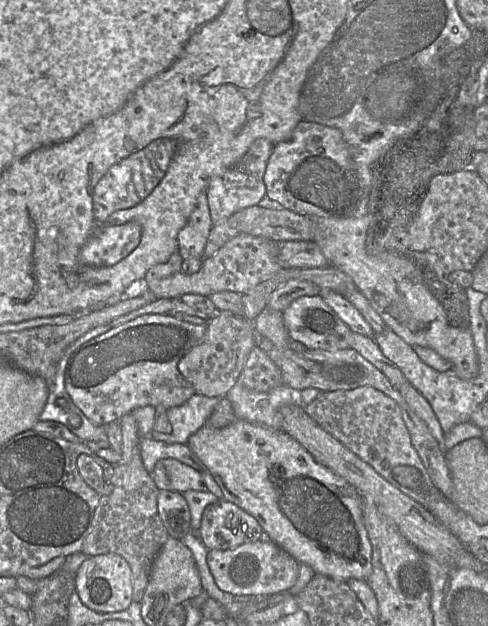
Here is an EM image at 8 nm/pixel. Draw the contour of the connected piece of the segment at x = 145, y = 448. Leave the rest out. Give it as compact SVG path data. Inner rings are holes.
M150 436L140 439L140 456L146 471L150 474L155 464L166 458L176 459L197 470L204 482L205 489L213 493L218 499L223 499L223 493L212 477L207 467L190 450L187 444L167 443L155 440Z

